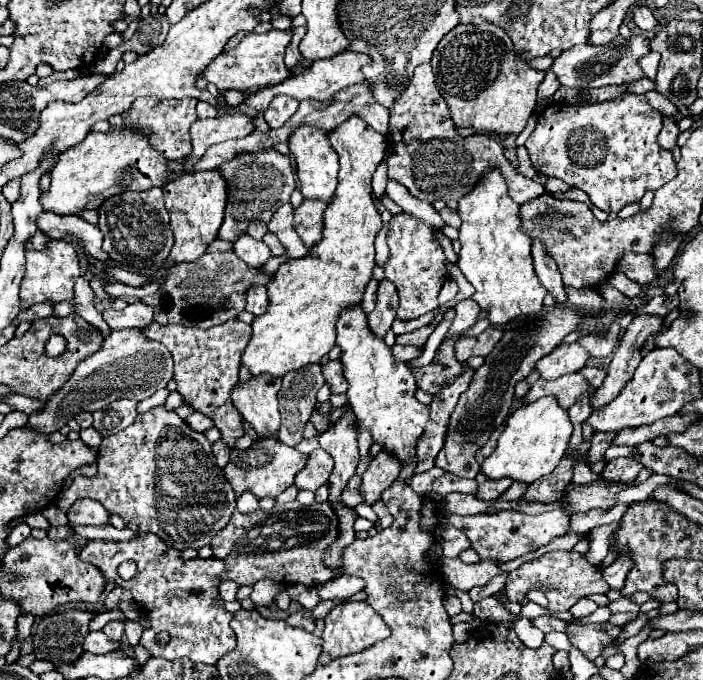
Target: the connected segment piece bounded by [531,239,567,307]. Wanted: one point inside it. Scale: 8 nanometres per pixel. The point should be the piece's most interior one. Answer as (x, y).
(546, 269)

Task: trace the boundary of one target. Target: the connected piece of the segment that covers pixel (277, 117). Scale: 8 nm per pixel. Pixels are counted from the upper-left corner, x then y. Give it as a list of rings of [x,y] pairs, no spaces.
[[[277,95],[265,111],[265,121],[269,123],[271,129],[279,129],[281,125],[285,125],[287,119],[291,119],[295,115],[297,105],[299,105],[297,99],[287,97],[287,95]]]

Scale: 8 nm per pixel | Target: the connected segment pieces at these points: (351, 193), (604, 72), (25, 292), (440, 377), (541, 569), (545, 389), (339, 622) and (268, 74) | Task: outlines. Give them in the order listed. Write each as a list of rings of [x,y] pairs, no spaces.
[[[349,117],[341,127],[329,133],[329,141],[339,155],[341,169],[339,169],[339,185],[333,191],[333,199],[329,201],[323,213],[323,237],[319,243],[315,243],[309,249],[307,257],[291,259],[283,263],[275,273],[273,283],[267,287],[269,311],[265,315],[255,317],[251,325],[253,337],[241,355],[241,363],[249,367],[251,375],[271,373],[275,377],[283,377],[287,371],[301,369],[309,363],[319,363],[321,357],[335,347],[335,337],[337,337],[335,325],[339,321],[339,315],[343,313],[343,309],[361,303],[365,287],[373,277],[373,267],[375,267],[373,241],[381,231],[383,221],[371,197],[371,177],[377,165],[385,157],[387,139],[377,131],[373,131],[371,127],[367,127],[367,123],[361,117]]]
[[[615,37],[613,41],[609,41],[607,45],[599,45],[599,47],[589,47],[589,45],[581,45],[581,47],[571,47],[567,51],[563,51],[551,71],[557,75],[557,79],[561,81],[561,85],[567,87],[603,87],[603,85],[623,85],[623,83],[633,83],[637,79],[643,79],[645,73],[639,67],[639,59],[645,57],[649,53],[649,39],[645,37]]]
[[[51,239],[47,241],[45,249],[41,251],[27,251],[25,253],[25,275],[19,285],[19,307],[27,309],[33,303],[43,301],[71,301],[73,299],[73,283],[79,277],[79,259],[71,241],[65,239]]]
[[[459,337],[455,339],[445,339],[441,343],[441,353],[437,355],[437,363],[431,363],[423,369],[413,369],[413,375],[417,379],[417,385],[419,389],[427,391],[427,393],[437,393],[445,383],[453,381],[461,371],[463,371],[463,365],[455,359],[453,355],[453,345]]]
[[[577,551],[545,553],[541,559],[525,563],[517,571],[510,572],[505,584],[505,594],[510,601],[521,602],[529,591],[538,590],[547,596],[548,609],[552,611],[568,611],[581,597],[605,594],[607,589],[609,585],[605,583],[601,571]]]
[[[571,373],[571,375],[563,375],[559,379],[553,381],[545,381],[545,379],[537,379],[535,385],[529,387],[529,391],[525,393],[525,397],[519,399],[519,403],[529,405],[545,395],[553,395],[559,403],[559,407],[569,409],[581,393],[589,391],[589,383],[583,379],[581,373]]]
[[[347,601],[347,603],[337,605],[335,609],[331,609],[331,613],[325,617],[325,629],[321,633],[321,637],[323,637],[323,655],[327,655],[331,659],[353,655],[353,653],[369,649],[371,645],[375,645],[381,639],[387,639],[389,633],[391,631],[387,627],[387,623],[381,619],[381,615],[377,615],[373,611],[373,607],[369,603]]]
[[[269,31],[265,35],[247,35],[239,41],[237,47],[233,47],[227,53],[217,55],[213,63],[209,63],[203,71],[201,77],[215,83],[217,89],[237,89],[245,91],[249,87],[267,87],[267,85],[277,85],[289,77],[289,69],[283,63],[285,47],[291,39],[291,31]]]

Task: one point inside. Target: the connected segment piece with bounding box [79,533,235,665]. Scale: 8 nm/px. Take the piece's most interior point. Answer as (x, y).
(164, 584)

